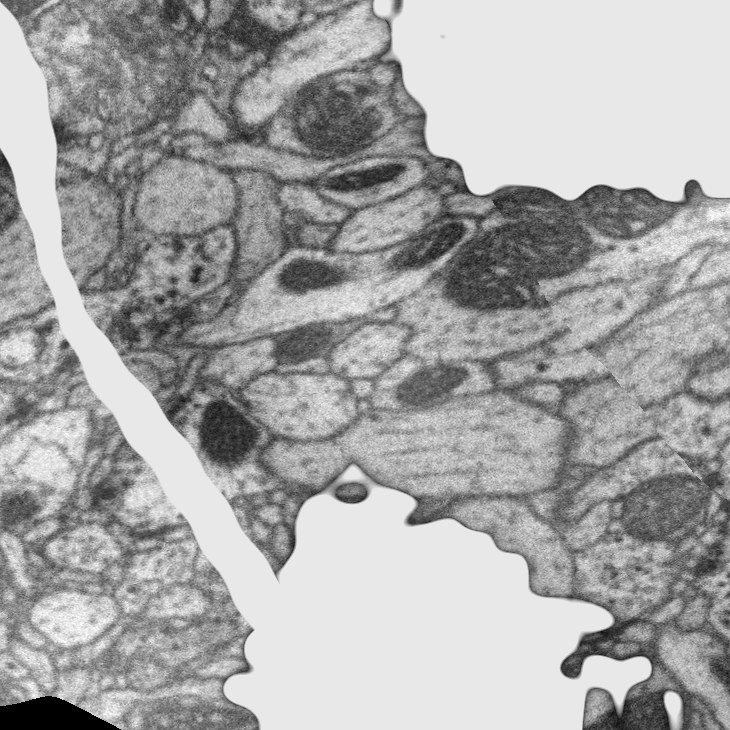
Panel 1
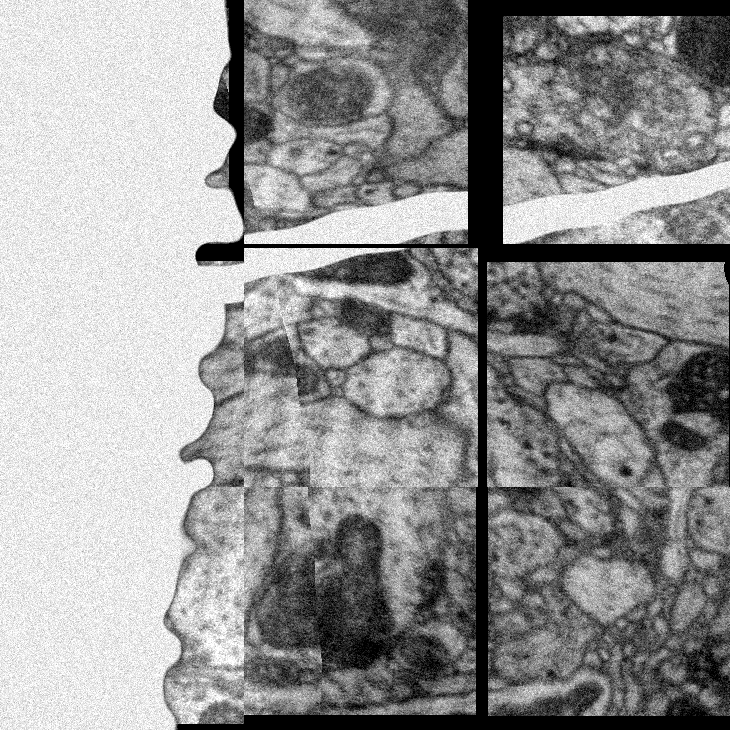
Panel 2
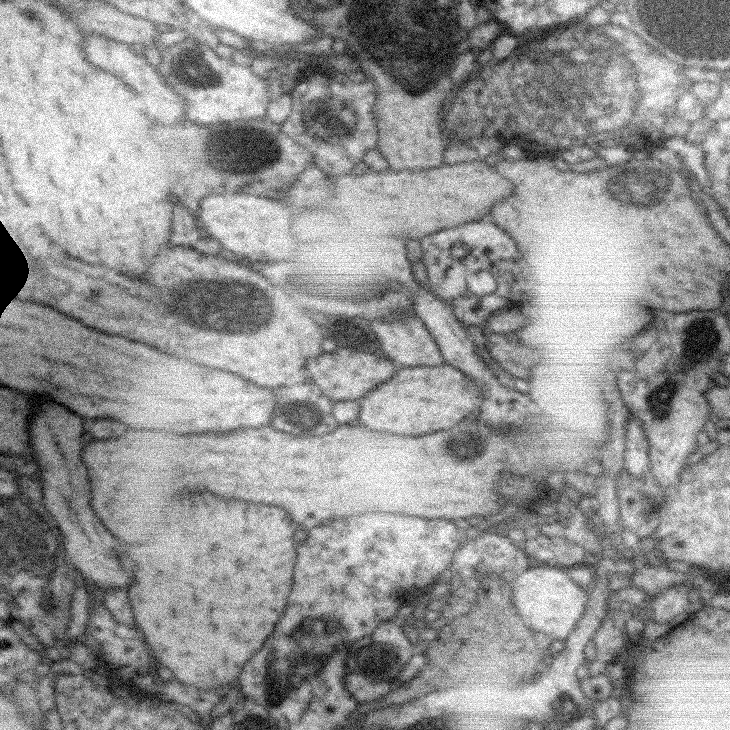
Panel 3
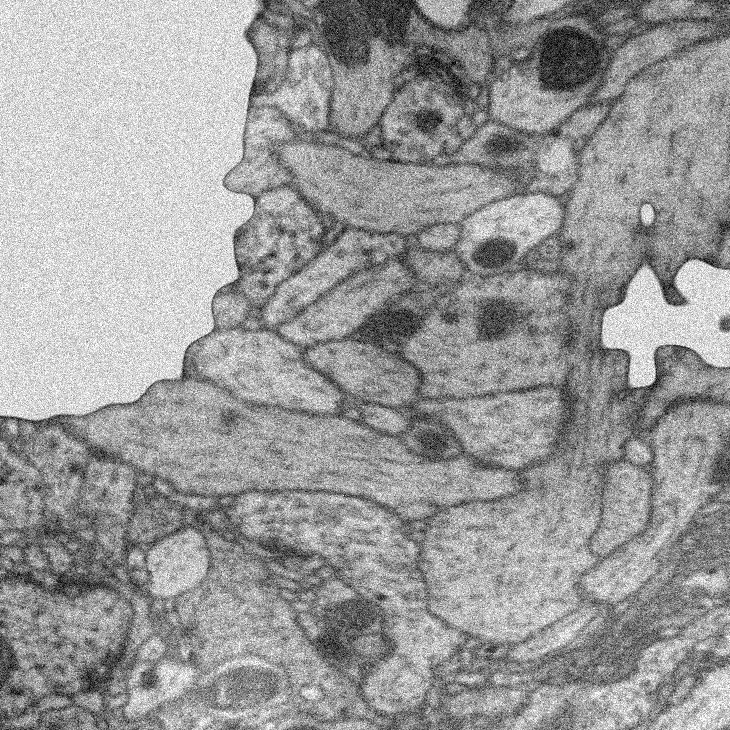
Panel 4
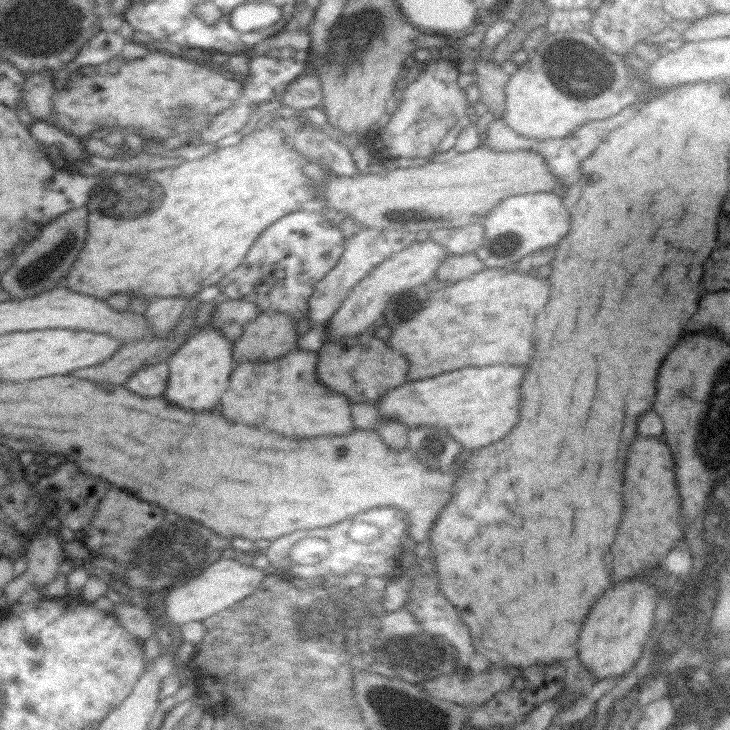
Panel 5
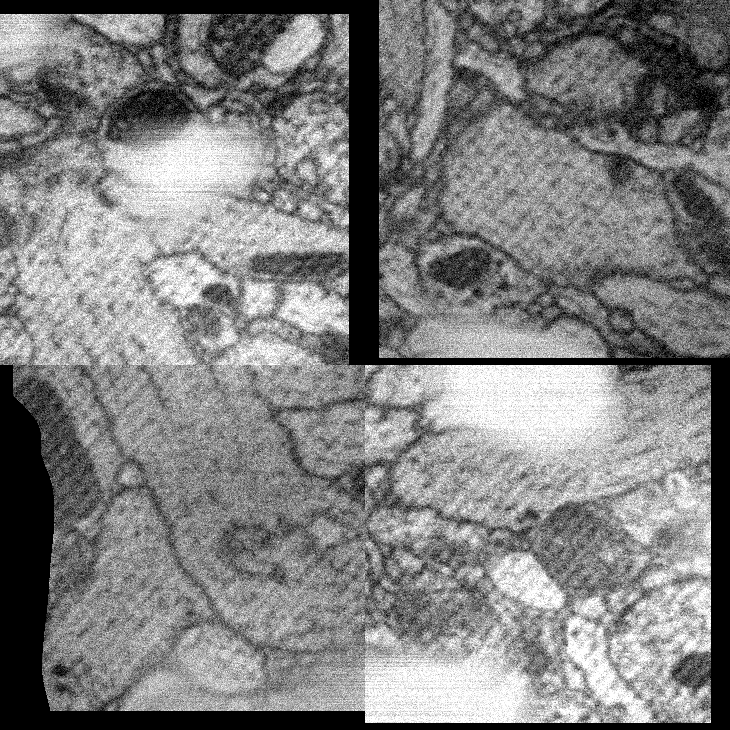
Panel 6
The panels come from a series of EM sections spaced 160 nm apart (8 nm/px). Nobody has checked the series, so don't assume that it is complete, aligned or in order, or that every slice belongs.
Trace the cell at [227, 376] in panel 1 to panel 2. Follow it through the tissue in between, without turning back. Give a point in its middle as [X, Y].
[421, 335]

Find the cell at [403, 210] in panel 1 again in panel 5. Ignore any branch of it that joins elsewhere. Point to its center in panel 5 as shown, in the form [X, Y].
[519, 225]

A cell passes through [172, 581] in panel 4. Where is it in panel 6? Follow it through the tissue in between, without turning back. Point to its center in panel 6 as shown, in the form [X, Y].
[518, 575]

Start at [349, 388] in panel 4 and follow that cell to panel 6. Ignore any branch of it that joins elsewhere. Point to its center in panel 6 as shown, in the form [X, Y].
[405, 379]

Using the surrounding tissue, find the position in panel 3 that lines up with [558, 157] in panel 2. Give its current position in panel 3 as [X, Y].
[524, 158]

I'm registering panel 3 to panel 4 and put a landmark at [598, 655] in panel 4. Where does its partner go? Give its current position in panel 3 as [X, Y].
[118, 682]

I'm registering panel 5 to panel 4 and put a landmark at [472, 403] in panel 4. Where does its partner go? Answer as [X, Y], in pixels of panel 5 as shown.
[460, 373]

